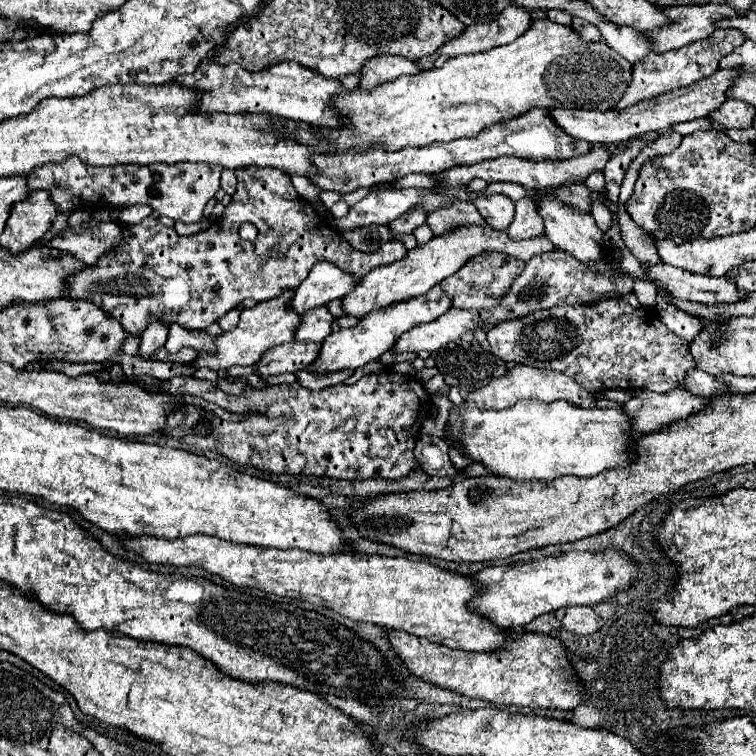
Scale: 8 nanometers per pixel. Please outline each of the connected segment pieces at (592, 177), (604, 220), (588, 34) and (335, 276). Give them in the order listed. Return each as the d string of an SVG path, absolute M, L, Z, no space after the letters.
M591 172L585 180L585 184L589 186L589 190L593 190L597 194L597 190L605 190L605 182L603 182L603 172Z
M593 206L593 218L597 222L597 226L605 232L611 228L611 214L607 210L607 206Z
M573 18L573 28L575 28L575 30L577 30L581 36L585 36L585 40L601 40L599 30L597 30L593 24L589 24L587 20Z
M319 262L309 272L307 280L295 290L295 296L289 302L289 310L295 314L305 314L311 308L323 306L331 300L343 298L349 294L349 288L359 282L359 278L353 278L351 274L345 274L337 266L329 262Z

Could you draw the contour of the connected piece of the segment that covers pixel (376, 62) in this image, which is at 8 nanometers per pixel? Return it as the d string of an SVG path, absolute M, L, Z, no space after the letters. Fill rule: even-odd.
M377 56L367 62L365 70L361 70L361 88L373 90L381 84L393 82L403 74L419 74L423 72L417 62L403 56Z

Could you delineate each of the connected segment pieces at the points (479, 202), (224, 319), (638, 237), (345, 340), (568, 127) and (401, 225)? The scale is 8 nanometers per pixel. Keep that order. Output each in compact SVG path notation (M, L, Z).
M483 194L483 198L475 198L473 204L495 230L505 230L515 216L515 206L505 194Z
M233 308L233 310L229 310L227 314L223 314L223 316L217 320L217 324L221 326L221 330L231 330L231 328L237 324L237 318L239 318L239 310Z
M623 206L619 208L617 214L619 214L623 240L625 240L627 248L637 256L637 260L641 260L641 262L659 262L657 252L653 250L653 246L649 246L649 242L645 242L645 230L641 230L635 222L631 222L631 218L629 218L629 214Z
M433 286L427 294L417 296L405 304L393 306L393 310L383 310L381 314L369 314L369 318L361 318L361 322L351 328L345 330L341 328L339 332L331 332L319 350L319 356L307 366L309 372L313 374L325 374L325 372L339 372L339 370L357 370L361 366L365 366L371 360L377 360L383 352L391 350L393 342L397 336L401 336L403 332L407 332L409 328L423 324L423 322L433 322L435 318L439 318L441 314L445 314L451 308L451 300L449 296L443 294L441 286Z
M741 68L737 70L717 70L717 74L705 78L705 82L697 82L685 90L677 90L677 94L663 94L661 98L655 98L653 102L641 102L641 106L629 106L629 110L567 110L567 108L549 108L549 118L565 130L565 134L585 140L585 142L597 142L597 144L613 144L613 142L625 142L633 138L635 134L645 132L665 132L673 124L689 122L697 118L705 118L709 112L717 110L725 102L725 90L733 86L733 82L743 74Z
M413 210L413 214L405 214L405 218L397 218L393 222L389 222L389 230L393 234L411 234L417 226L421 226L425 220L425 214L421 214L421 210Z

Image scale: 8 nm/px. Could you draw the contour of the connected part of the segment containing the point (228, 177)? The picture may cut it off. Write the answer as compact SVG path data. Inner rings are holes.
M223 170L221 174L221 188L227 192L227 194L233 194L235 192L235 186L237 186L237 178L233 174L233 170Z

